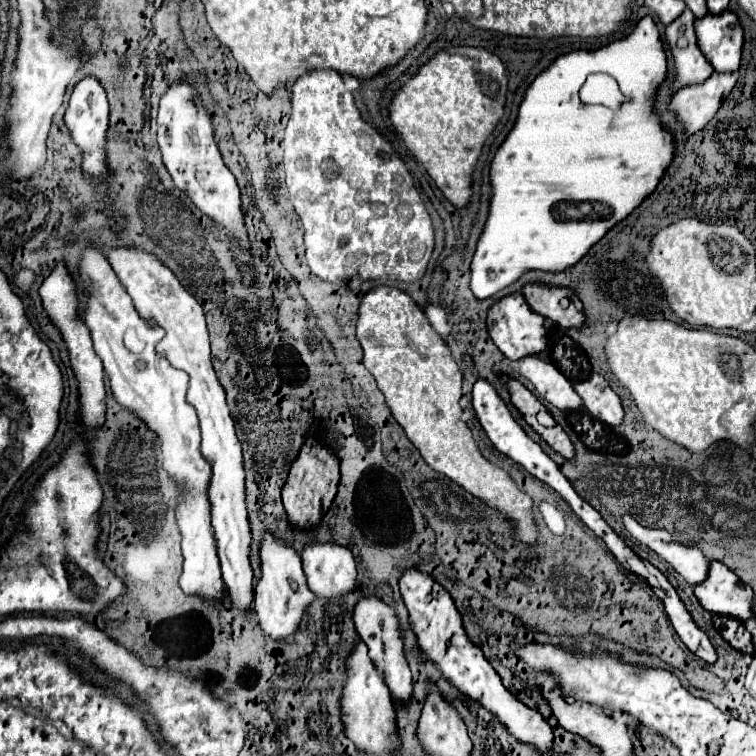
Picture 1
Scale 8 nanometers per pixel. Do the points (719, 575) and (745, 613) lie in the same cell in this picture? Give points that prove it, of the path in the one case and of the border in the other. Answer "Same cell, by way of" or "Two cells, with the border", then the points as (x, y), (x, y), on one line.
Same cell, by way of (710, 590), (715, 598)

